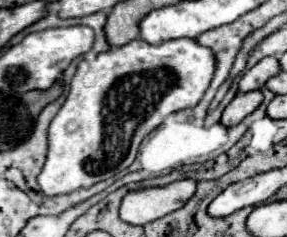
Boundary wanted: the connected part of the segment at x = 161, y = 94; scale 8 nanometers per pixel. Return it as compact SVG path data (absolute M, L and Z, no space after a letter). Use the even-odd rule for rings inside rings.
M135 39L123 47L111 47L95 59L83 59L73 75L69 95L49 125L49 153L43 171L39 173L39 187L45 195L71 193L91 187L103 179L113 179L119 171L129 167L137 155L141 141L173 111L195 107L215 73L215 53L199 45L195 39L171 39L161 45L151 45Z

